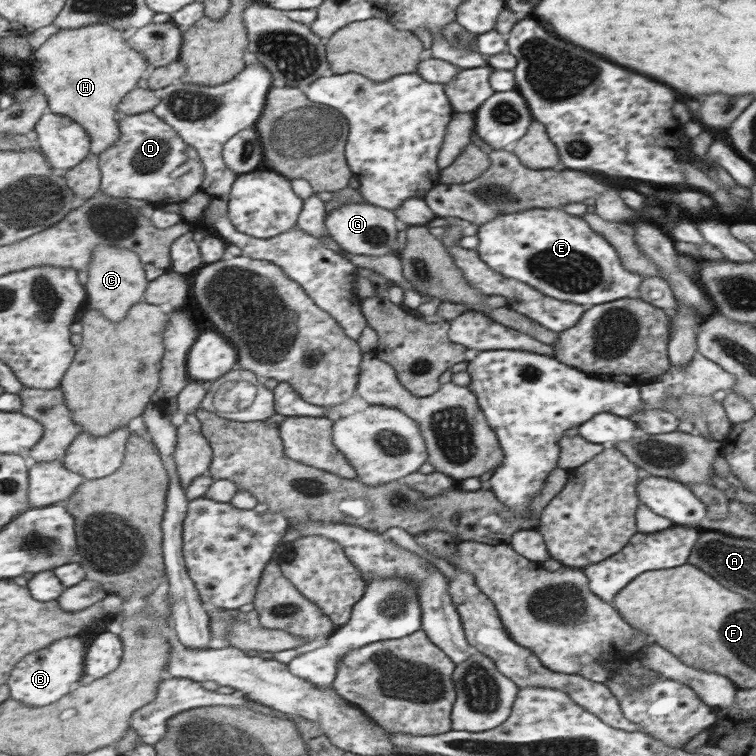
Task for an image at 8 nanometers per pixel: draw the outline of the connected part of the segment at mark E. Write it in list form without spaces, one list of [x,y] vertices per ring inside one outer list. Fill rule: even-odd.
[[[534,208],[522,212],[514,212],[512,214],[501,214],[499,217],[494,218],[494,220],[480,225],[477,236],[479,238],[479,243],[476,250],[482,257],[483,261],[487,263],[489,267],[492,267],[492,270],[499,271],[500,274],[503,274],[508,278],[525,282],[532,288],[543,291],[545,295],[557,298],[563,302],[572,302],[576,305],[586,305],[588,308],[597,305],[605,305],[608,302],[620,301],[622,298],[626,298],[626,296],[632,294],[632,292],[640,286],[640,282],[642,282],[642,276],[640,276],[640,274],[630,272],[624,268],[616,249],[604,238],[604,236],[594,232],[582,217],[568,214],[568,210],[560,208]]]

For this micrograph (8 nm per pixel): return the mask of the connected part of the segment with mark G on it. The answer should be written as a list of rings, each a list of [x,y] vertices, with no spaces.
[[[372,203],[341,204],[334,212],[326,215],[325,225],[328,234],[342,250],[350,254],[366,256],[382,256],[392,252],[392,244],[396,241],[396,216],[392,210],[374,206]]]

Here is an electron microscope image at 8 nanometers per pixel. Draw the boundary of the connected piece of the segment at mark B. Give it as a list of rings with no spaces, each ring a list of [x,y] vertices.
[[[64,638],[55,644],[48,650],[30,654],[14,669],[8,682],[14,699],[24,700],[30,706],[48,706],[74,692],[76,682],[80,682],[86,675],[88,646],[82,638]]]

